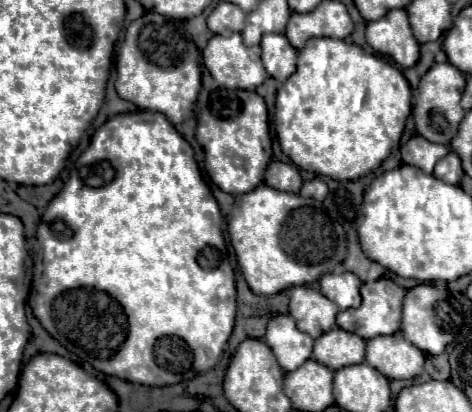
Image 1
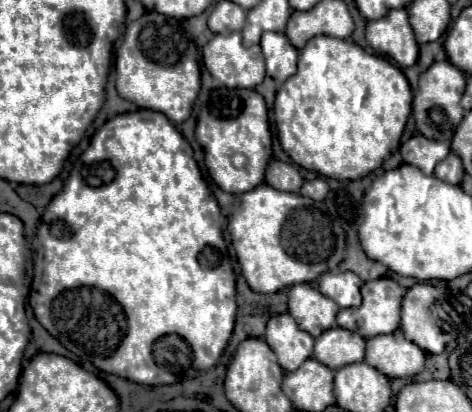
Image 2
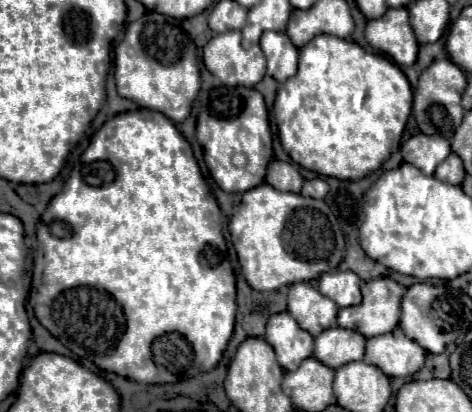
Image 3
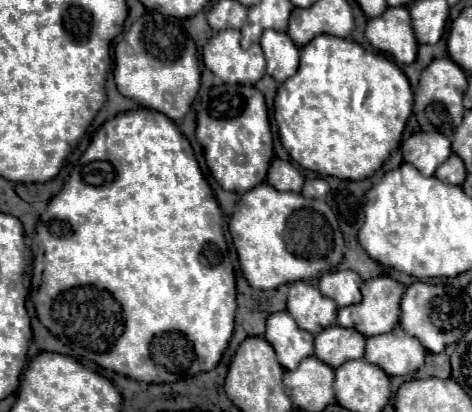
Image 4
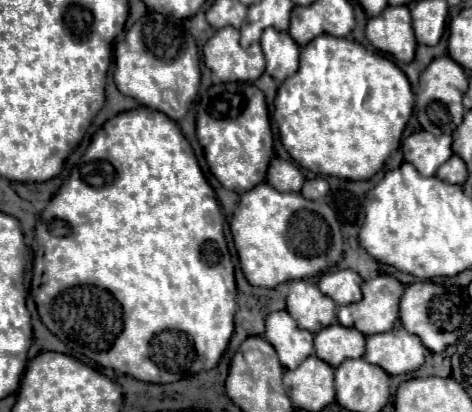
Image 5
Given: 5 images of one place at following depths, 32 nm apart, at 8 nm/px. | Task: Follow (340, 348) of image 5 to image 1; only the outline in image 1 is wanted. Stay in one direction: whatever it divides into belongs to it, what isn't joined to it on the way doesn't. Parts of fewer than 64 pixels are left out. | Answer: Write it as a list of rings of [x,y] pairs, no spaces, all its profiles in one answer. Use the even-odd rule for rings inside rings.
[[[334,328],[330,332],[324,332],[324,336],[316,338],[314,358],[316,362],[332,370],[340,370],[348,364],[364,362],[364,348],[366,342],[358,334]]]

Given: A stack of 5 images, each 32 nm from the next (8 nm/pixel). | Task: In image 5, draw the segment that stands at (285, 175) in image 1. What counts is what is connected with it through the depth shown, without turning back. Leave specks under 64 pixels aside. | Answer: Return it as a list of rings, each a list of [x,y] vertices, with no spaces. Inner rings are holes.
[[[276,156],[268,168],[268,182],[278,192],[300,192],[304,184],[304,176],[292,162]]]

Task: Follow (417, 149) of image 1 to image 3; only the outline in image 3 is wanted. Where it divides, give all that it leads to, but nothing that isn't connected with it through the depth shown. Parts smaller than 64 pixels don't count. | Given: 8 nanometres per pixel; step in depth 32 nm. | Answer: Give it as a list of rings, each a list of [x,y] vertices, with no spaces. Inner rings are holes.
[[[416,134],[402,144],[404,162],[420,168],[426,176],[432,176],[436,166],[444,162],[450,154],[450,142],[442,136]]]

